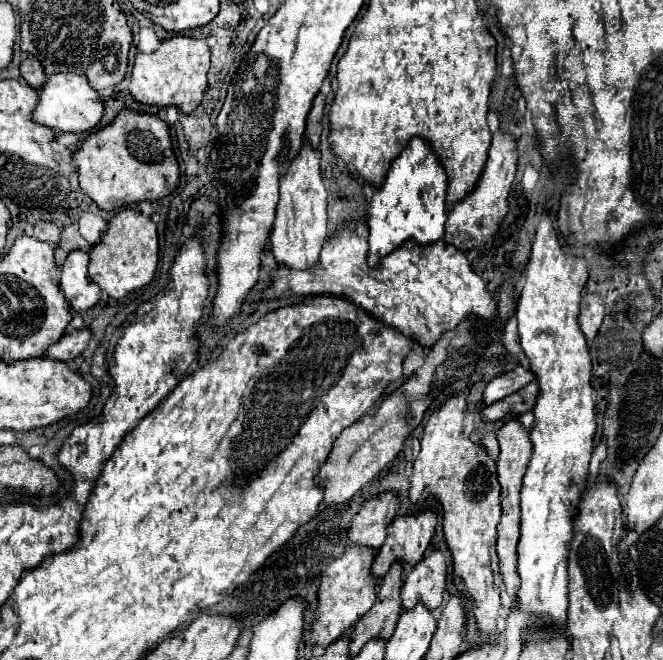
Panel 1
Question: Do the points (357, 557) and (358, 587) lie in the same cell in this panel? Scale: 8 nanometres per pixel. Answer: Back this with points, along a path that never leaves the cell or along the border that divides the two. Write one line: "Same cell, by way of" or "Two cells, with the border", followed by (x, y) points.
Same cell, by way of (355, 572)

